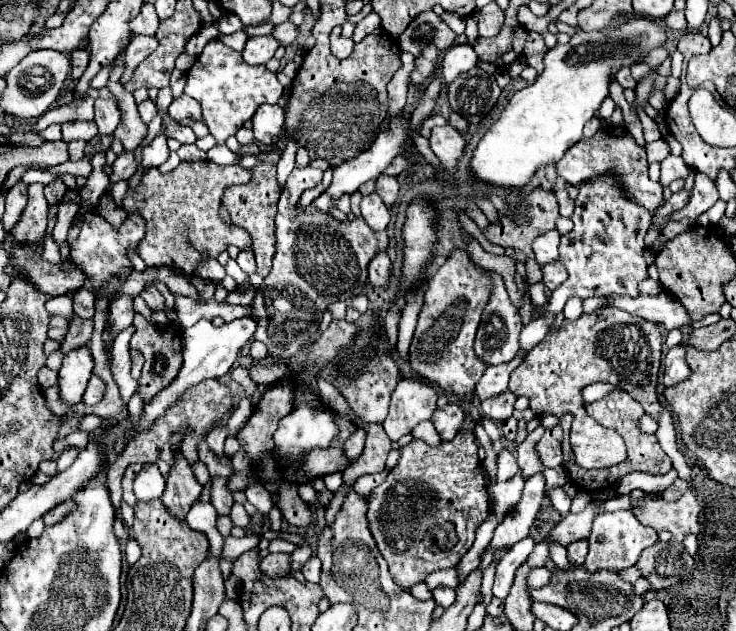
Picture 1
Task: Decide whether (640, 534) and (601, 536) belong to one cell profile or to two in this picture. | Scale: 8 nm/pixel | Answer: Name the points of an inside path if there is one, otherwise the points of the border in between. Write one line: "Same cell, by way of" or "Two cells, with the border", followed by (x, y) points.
Same cell, by way of (616, 527)

